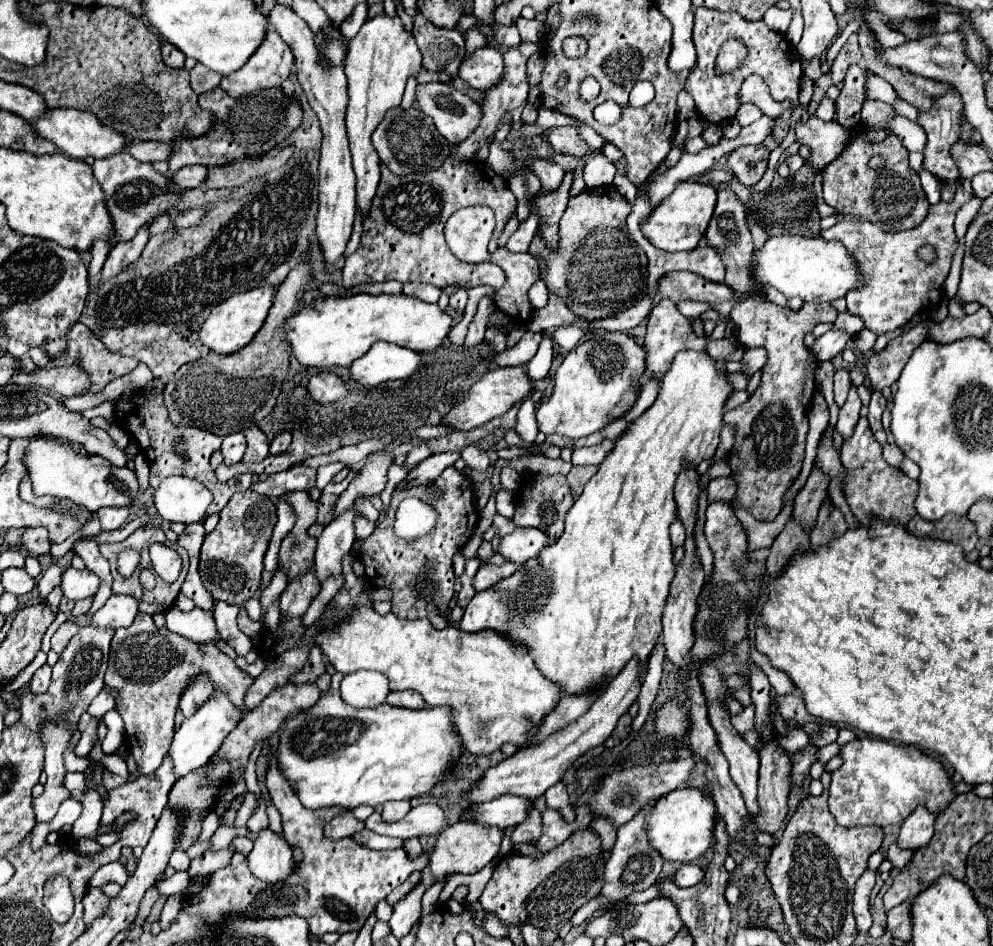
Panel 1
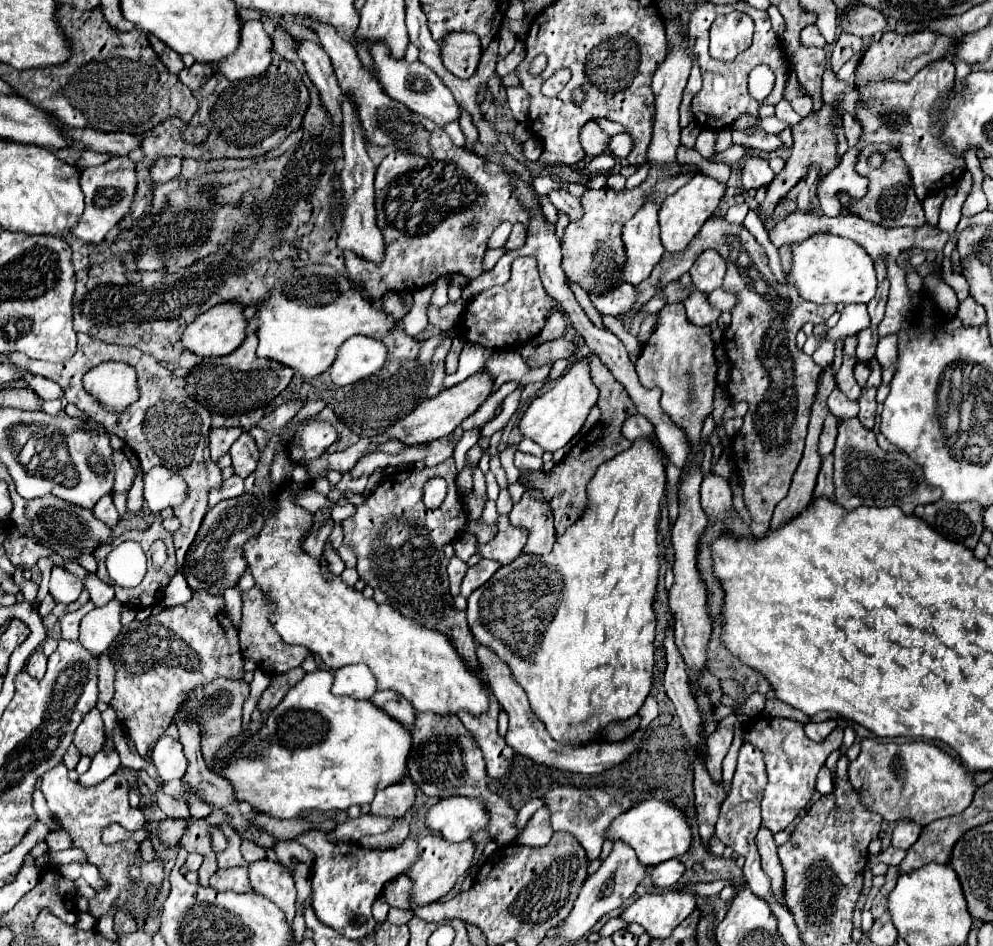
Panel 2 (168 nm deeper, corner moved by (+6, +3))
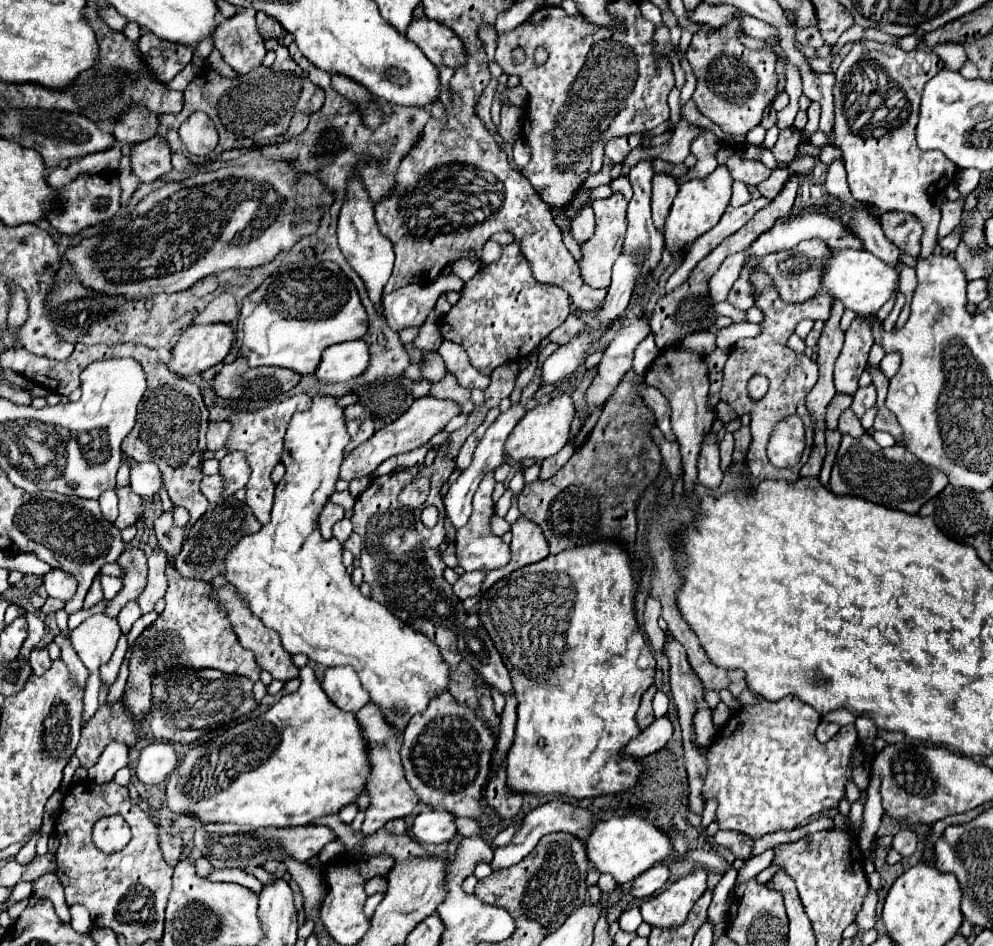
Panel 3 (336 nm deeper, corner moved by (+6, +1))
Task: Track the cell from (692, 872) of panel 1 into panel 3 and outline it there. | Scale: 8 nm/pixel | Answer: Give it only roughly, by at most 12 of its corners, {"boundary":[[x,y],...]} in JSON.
{"boundary":[[663,864],[633,880],[629,894],[635,900],[661,890],[669,878]]}

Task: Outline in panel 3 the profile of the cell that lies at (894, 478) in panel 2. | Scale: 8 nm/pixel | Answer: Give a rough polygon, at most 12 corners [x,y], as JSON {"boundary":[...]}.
{"boundary":[[843,434],[829,488],[917,514],[947,486],[905,446]]}

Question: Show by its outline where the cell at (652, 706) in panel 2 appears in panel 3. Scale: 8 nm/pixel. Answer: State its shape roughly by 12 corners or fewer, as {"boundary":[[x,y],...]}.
{"boundary":[[659,690],[653,698],[655,716],[665,716],[669,698]]}

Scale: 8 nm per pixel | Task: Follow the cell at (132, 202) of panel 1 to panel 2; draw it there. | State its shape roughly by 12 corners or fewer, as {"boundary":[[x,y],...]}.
{"boundary":[[135,162],[81,172],[85,212],[73,234],[99,244],[131,210]]}

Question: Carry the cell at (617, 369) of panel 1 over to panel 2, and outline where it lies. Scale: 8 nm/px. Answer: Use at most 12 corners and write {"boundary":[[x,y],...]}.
{"boundary":[[577,358],[519,422],[543,450],[567,446],[599,390]]}

